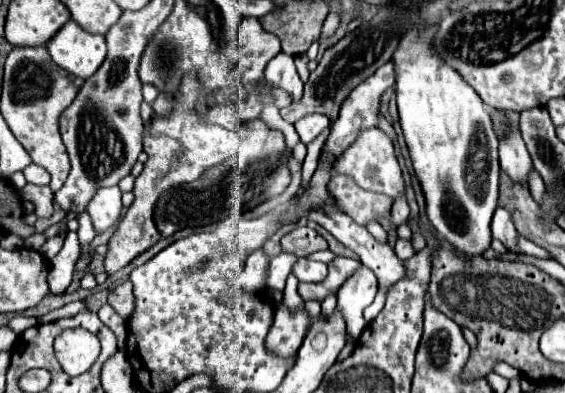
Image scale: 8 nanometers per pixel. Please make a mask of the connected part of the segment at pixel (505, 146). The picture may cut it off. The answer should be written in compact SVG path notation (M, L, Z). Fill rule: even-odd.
M507 111L511 115L511 137L503 137L499 141L499 163L501 169L507 171L507 175L513 179L513 183L519 185L529 185L529 171L533 169L531 157L525 149L525 143L519 135L519 113Z

